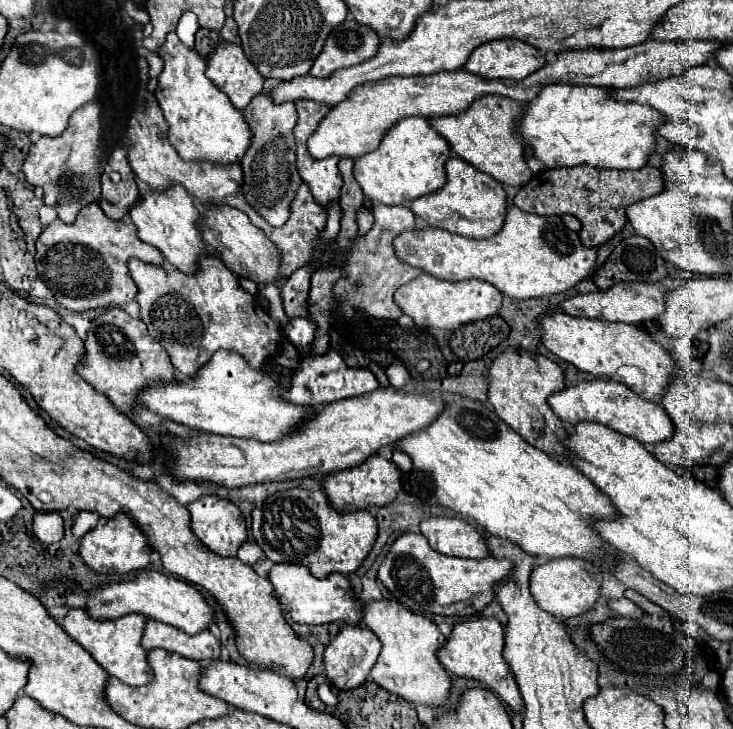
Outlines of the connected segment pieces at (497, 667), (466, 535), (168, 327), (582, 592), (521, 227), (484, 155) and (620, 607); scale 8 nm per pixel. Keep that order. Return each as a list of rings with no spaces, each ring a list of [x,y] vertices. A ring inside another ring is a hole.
[[[476,618],[476,620],[464,620],[464,622],[454,626],[452,636],[438,650],[438,658],[450,676],[456,676],[456,678],[462,676],[462,678],[478,680],[488,690],[498,694],[514,712],[522,712],[524,702],[522,702],[518,684],[514,680],[514,674],[502,656],[502,650],[504,650],[504,628],[502,628],[502,624],[496,618]]]
[[[430,516],[420,522],[420,530],[428,538],[430,546],[444,556],[476,560],[490,556],[486,538],[460,516]]]
[[[212,254],[204,256],[202,264],[200,264],[200,270],[196,274],[192,274],[192,276],[186,276],[186,274],[182,274],[178,270],[158,268],[158,266],[140,262],[136,258],[132,258],[128,262],[128,268],[130,268],[132,280],[138,286],[136,300],[138,300],[140,310],[142,310],[142,320],[148,326],[150,336],[154,340],[158,340],[166,348],[174,368],[182,376],[188,376],[188,378],[196,376],[198,370],[204,364],[208,364],[208,360],[212,358],[212,354],[216,350],[238,352],[250,362],[252,368],[262,368],[278,352],[280,338],[282,338],[280,326],[276,326],[274,321],[270,320],[268,312],[258,306],[258,302],[256,302],[256,298],[252,294],[242,290],[238,278],[220,262],[220,258],[216,258]]]
[[[560,558],[560,560],[552,560],[552,562],[546,562],[538,568],[534,568],[530,574],[530,592],[536,600],[536,604],[544,612],[548,612],[556,618],[572,618],[572,616],[588,612],[598,600],[600,586],[602,586],[600,570],[594,568],[592,562],[588,564],[586,560]]]
[[[516,206],[508,210],[504,228],[486,240],[462,238],[446,230],[424,228],[404,232],[394,240],[402,262],[422,268],[442,280],[480,278],[494,284],[502,294],[518,300],[566,292],[596,272],[598,248],[586,248],[578,232],[568,230],[558,216],[538,216]]]
[[[482,96],[474,100],[474,104],[466,112],[432,118],[430,124],[450,142],[452,152],[458,154],[462,160],[470,162],[502,184],[520,188],[532,178],[532,170],[526,166],[524,158],[524,142],[518,136],[518,120],[522,118],[522,114],[522,106],[510,98]]]
[[[628,598],[612,600],[612,602],[608,604],[608,608],[612,608],[616,614],[620,614],[620,616],[628,616],[628,618],[642,618],[642,616],[644,616],[644,612],[642,612],[634,602],[630,602]]]

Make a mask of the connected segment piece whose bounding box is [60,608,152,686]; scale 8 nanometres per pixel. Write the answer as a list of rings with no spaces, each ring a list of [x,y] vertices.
[[[74,608],[66,614],[64,622],[60,624],[70,638],[74,638],[84,650],[90,652],[90,656],[114,678],[118,678],[120,682],[128,684],[128,686],[142,686],[148,684],[152,680],[152,672],[150,672],[150,664],[146,660],[148,652],[142,648],[140,640],[144,634],[144,626],[146,626],[146,616],[142,614],[128,614],[122,616],[118,620],[92,620],[86,610],[82,608]]]

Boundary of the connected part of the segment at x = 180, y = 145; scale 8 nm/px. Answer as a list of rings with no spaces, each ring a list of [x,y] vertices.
[[[168,34],[166,44],[158,50],[164,60],[164,70],[158,78],[156,100],[170,124],[170,144],[178,150],[180,158],[190,162],[208,160],[212,164],[236,164],[242,162],[246,150],[252,142],[250,126],[246,124],[242,112],[238,112],[228,96],[220,92],[204,74],[204,58],[196,50],[186,48],[176,34]]]

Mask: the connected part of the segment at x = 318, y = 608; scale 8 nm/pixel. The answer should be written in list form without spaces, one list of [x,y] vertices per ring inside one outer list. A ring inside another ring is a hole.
[[[274,564],[270,570],[270,582],[276,588],[280,604],[292,614],[292,620],[298,624],[330,624],[330,622],[346,622],[360,624],[364,604],[354,598],[352,584],[344,574],[330,574],[328,578],[314,578],[306,566],[298,564]]]

